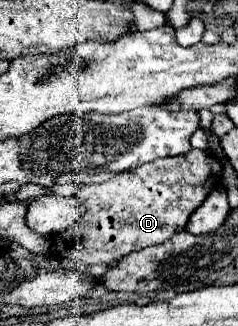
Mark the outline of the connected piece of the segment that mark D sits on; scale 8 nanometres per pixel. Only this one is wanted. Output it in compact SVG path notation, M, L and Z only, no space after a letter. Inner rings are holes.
M191 149L185 155L163 157L163 159L145 163L133 171L115 175L109 181L99 183L99 185L83 185L77 197L85 203L85 215L77 223L73 223L73 227L63 231L61 237L75 241L75 245L79 247L79 255L81 255L79 261L85 265L111 263L123 257L125 253L131 253L131 251L137 251L149 245L165 243L173 233L177 233L177 229L185 229L189 215L197 209L197 205L201 205L201 199L213 187L219 185L219 173L221 173L219 161L213 155L207 155L207 159L203 155L207 155L207 151Z

